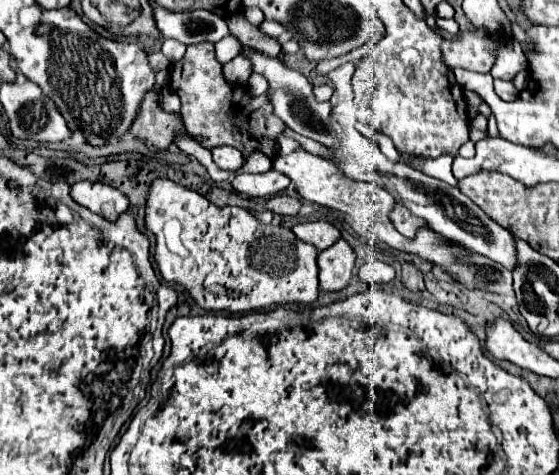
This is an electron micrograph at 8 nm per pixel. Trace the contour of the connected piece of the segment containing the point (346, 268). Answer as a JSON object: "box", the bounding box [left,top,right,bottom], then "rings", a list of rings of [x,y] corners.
{"box":[317,238,355,292],"rings":[[[339,238],[337,244],[333,244],[331,248],[319,252],[317,266],[319,266],[321,290],[327,292],[343,290],[351,280],[353,264],[355,264],[355,254],[343,238]]]}

